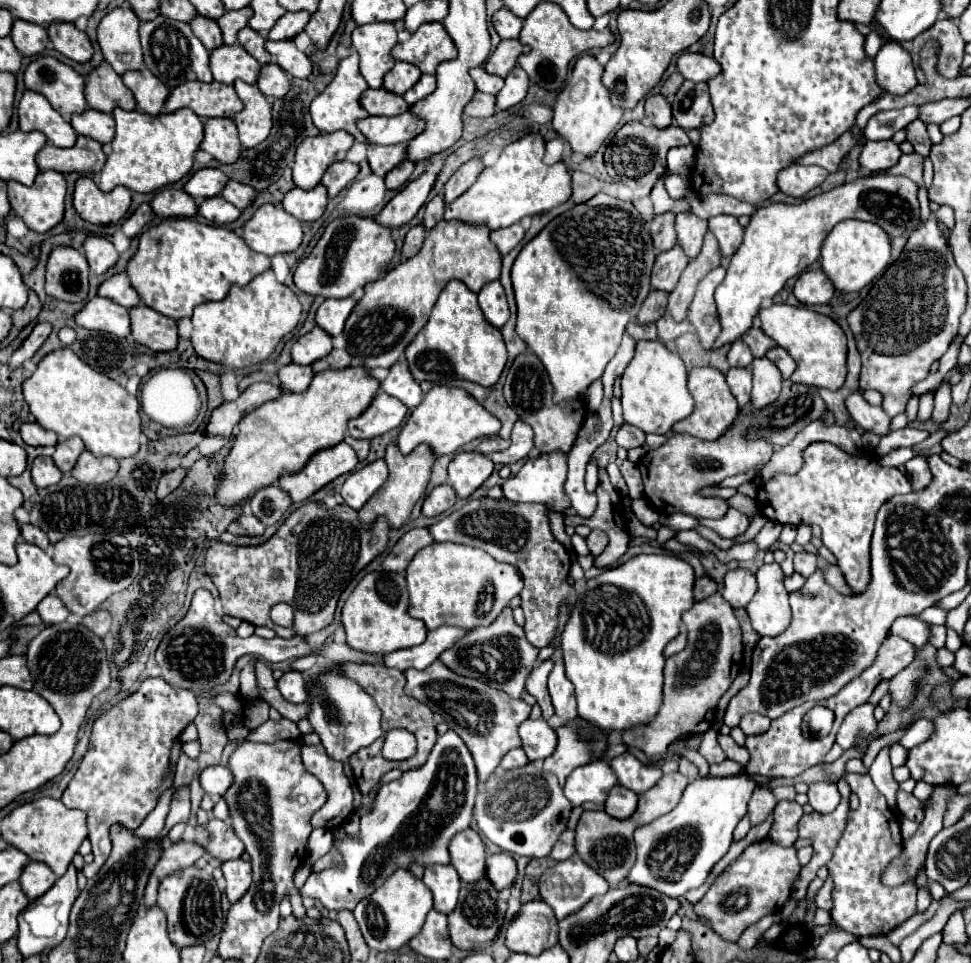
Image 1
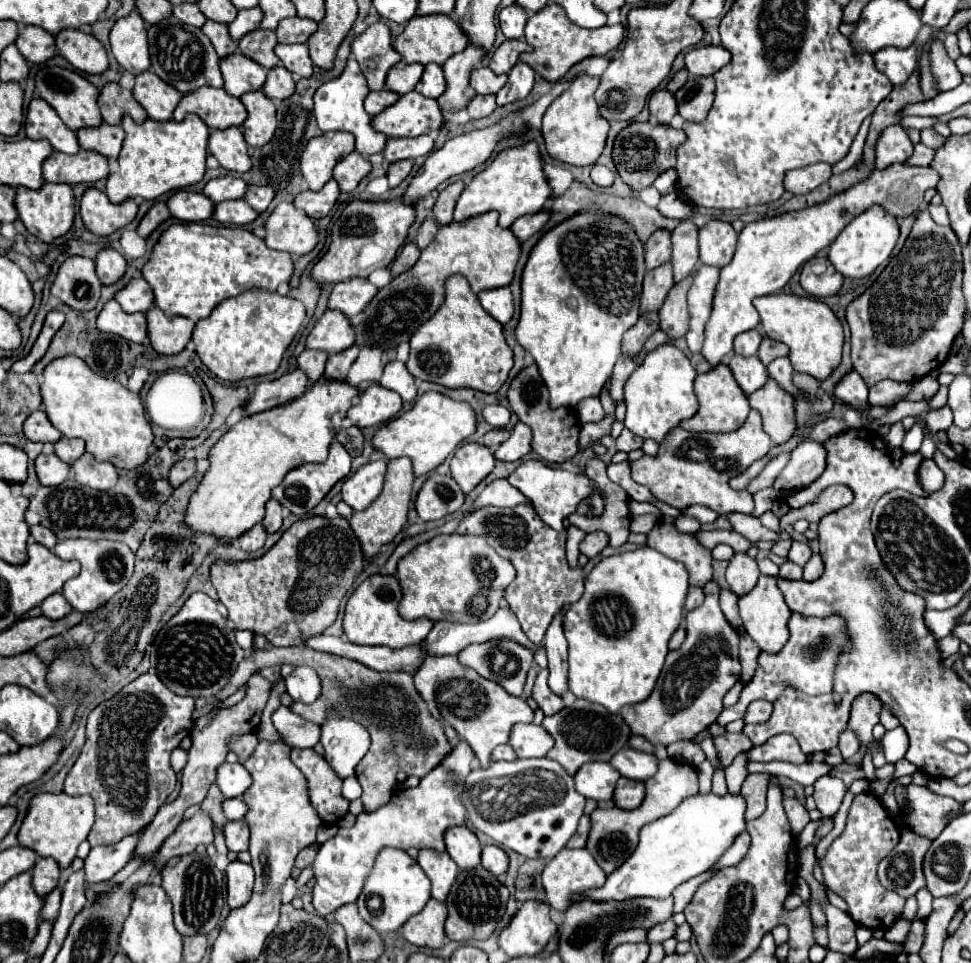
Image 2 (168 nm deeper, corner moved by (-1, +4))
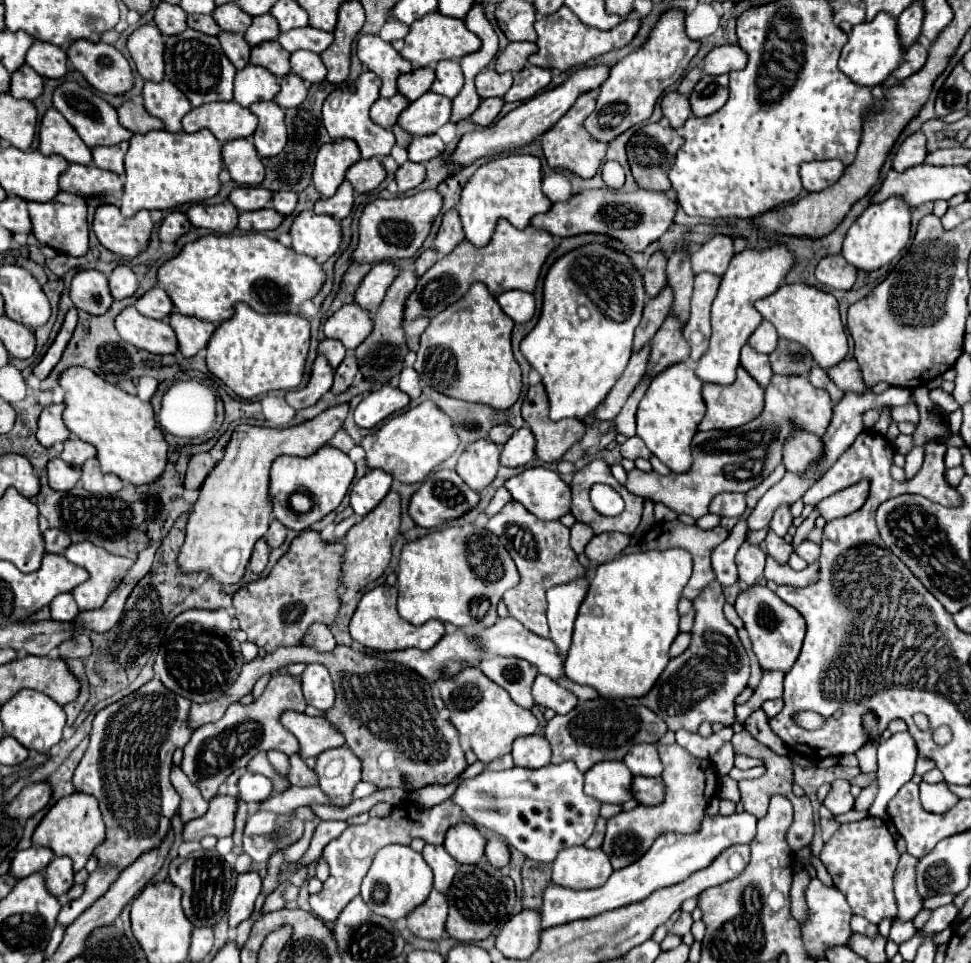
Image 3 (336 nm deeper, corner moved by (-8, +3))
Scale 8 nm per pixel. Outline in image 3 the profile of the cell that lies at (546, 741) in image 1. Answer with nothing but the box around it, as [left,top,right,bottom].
[512,734,552,770]

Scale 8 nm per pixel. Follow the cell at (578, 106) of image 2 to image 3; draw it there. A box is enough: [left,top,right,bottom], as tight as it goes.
[540,92,608,178]

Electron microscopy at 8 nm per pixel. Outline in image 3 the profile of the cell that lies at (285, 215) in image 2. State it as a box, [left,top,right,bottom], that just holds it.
[290,210,342,264]

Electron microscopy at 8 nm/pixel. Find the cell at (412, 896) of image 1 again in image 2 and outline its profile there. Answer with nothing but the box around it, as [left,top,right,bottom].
[357,849,431,935]

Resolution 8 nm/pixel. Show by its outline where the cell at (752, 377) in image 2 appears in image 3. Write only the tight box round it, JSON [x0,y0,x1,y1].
[740,344,772,388]

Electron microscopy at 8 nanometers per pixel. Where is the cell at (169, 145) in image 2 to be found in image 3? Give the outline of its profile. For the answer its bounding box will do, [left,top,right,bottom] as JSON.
[122,130,224,218]

